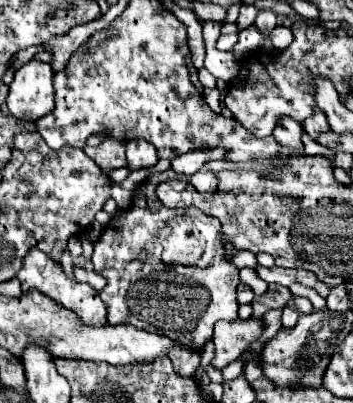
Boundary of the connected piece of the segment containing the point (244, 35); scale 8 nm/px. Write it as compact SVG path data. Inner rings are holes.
M250 25L238 33L238 43L234 45L232 51L236 57L244 57L246 53L256 51L260 43L262 43L262 33L258 33L258 27Z

